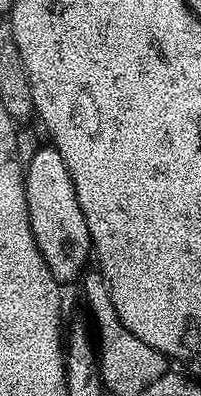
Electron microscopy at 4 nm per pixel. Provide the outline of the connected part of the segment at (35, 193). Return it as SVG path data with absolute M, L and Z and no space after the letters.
M52 146L39 149L27 160L23 171L31 234L39 246L39 254L43 254L43 262L47 262L47 270L51 270L58 284L68 286L86 271L85 263L91 260L87 218L83 218L79 198L75 198L75 182L71 182L67 162L63 162L59 150Z

